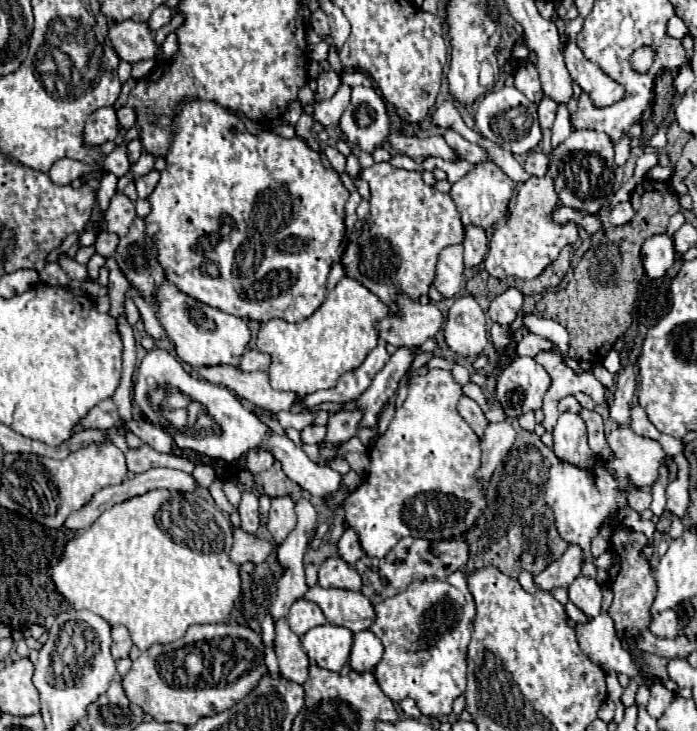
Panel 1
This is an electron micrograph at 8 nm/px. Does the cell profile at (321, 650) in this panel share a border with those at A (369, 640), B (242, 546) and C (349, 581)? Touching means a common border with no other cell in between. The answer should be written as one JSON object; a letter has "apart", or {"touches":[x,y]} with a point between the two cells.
{"A":{"touches":[351,647]},"B":"apart","C":"apart"}

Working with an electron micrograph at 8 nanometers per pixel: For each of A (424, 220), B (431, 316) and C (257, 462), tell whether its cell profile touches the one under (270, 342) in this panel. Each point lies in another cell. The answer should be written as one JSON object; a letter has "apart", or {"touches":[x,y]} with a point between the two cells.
{"A":{"touches":[370,291]},"B":{"touches":[376,326]},"C":"apart"}

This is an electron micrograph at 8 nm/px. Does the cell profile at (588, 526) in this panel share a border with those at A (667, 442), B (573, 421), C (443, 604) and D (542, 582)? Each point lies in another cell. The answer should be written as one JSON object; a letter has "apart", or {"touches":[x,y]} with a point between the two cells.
{"A":{"touches":[661,447]},"B":{"touches":[577,465]},"C":"apart","D":{"touches":[577,548]}}

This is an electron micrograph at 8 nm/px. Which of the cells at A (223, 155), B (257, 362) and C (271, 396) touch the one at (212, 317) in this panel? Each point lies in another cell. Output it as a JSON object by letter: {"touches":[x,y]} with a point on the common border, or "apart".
{"A":{"touches":[204,303]},"B":{"touches":[241,357]},"C":{"touches":[217,365]}}

